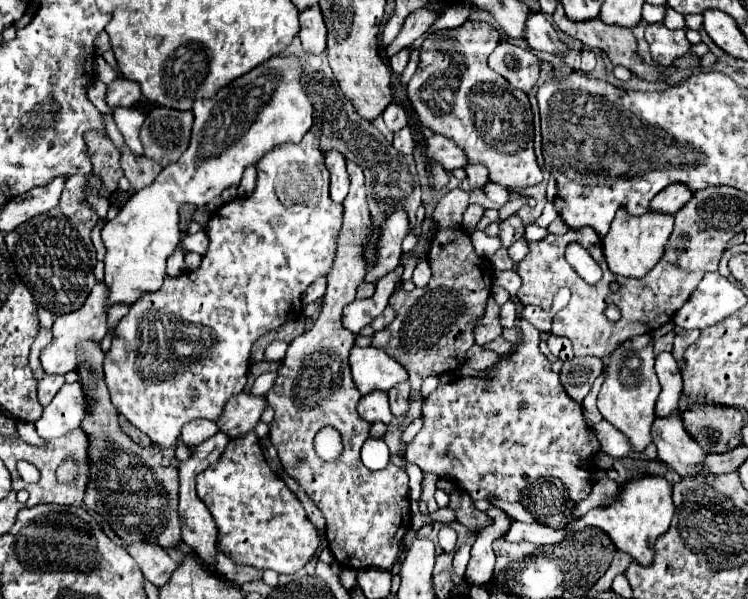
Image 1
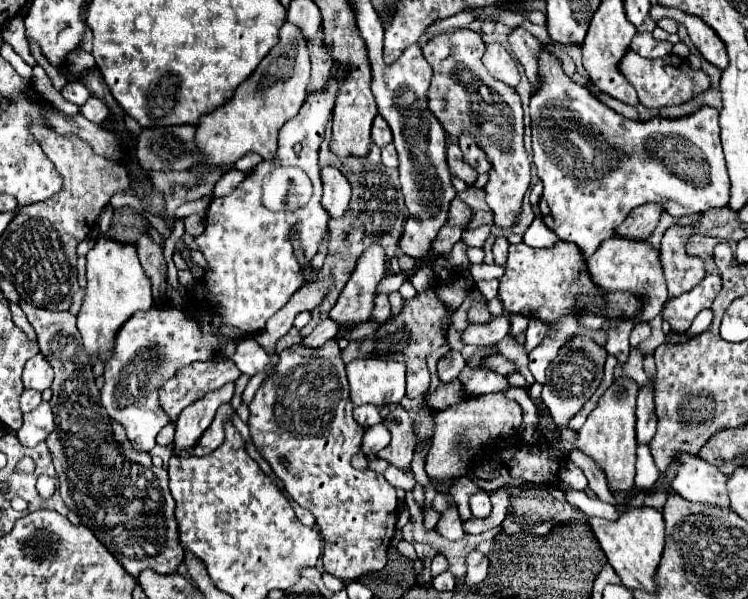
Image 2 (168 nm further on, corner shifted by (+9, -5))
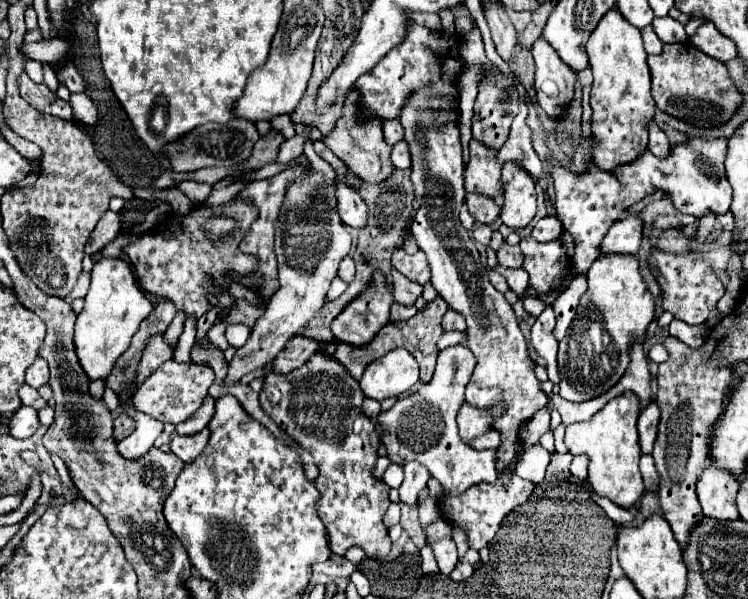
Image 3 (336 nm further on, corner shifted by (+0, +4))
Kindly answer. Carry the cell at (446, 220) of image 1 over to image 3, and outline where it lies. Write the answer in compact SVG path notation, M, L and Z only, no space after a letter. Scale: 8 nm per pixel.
M466 194L466 204L474 220L482 224L492 224L500 216L500 210L502 210L492 198L482 196L482 194Z

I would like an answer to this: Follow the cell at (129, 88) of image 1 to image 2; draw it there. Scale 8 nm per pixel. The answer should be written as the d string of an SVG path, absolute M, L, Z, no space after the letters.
M89 97L89 101L81 105L81 115L87 117L89 121L93 121L93 123L103 123L109 115L109 107L103 99Z

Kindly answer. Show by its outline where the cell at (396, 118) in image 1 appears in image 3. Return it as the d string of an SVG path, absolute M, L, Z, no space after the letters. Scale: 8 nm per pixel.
M386 120L386 122L382 124L382 128L384 128L384 140L386 140L390 146L398 144L398 142L404 138L404 128L402 128L400 120Z

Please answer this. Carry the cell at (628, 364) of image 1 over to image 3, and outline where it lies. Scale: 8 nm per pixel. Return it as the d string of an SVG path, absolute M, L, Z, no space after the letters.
M634 394L618 396L610 400L596 416L588 422L576 422L566 426L566 446L570 454L588 456L588 484L598 496L612 500L620 508L632 508L644 494L642 476L638 470L640 444L636 432L638 420L638 398Z

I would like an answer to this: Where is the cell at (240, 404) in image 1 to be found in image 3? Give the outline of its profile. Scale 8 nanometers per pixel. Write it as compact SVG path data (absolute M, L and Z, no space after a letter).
M204 428L202 432L194 434L194 436L174 436L170 446L172 446L172 452L184 460L184 464L190 464L196 460L198 454L202 454L202 450L198 448L204 448L208 444L208 438L210 438L210 432L208 428Z

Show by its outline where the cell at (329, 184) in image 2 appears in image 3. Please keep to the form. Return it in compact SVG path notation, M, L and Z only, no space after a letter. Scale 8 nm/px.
M338 180L336 198L338 198L338 214L340 214L342 222L352 228L364 228L366 220L368 220L368 208L366 208L362 196Z

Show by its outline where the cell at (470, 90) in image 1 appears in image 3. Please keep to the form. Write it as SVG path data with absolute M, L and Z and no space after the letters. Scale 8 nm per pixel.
M512 162L504 164L502 180L504 180L504 208L500 214L502 222L512 230L526 228L536 216L534 180L524 168Z

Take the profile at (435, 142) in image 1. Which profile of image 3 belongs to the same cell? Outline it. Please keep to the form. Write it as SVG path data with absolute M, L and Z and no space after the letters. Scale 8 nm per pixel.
M470 140L470 162L464 172L466 192L478 192L490 198L504 194L502 184L502 166L498 160L498 150L478 142Z

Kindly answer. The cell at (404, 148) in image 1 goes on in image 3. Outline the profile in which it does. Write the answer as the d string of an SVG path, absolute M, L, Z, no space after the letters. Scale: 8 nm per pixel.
M402 140L396 146L392 146L392 162L396 168L410 168L410 152L408 152L408 144Z

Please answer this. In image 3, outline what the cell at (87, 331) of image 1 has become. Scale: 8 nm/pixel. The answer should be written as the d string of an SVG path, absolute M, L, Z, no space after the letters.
M36 358L34 364L26 370L26 384L32 388L40 388L44 384L48 384L48 364L42 358Z

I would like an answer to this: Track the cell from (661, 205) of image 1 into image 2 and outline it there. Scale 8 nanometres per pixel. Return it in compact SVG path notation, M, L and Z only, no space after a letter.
M641 205L641 209L633 209L633 213L629 213L629 217L617 227L617 235L629 239L647 239L657 227L661 213L661 205Z

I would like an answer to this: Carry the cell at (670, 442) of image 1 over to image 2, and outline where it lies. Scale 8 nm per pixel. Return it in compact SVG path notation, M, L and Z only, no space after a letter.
M679 453L675 457L675 465L677 465L677 473L671 479L671 487L685 499L693 501L693 503L709 503L709 505L719 505L719 507L729 507L729 497L727 497L727 477L715 467L709 465L705 459L701 459L699 455L693 453Z

